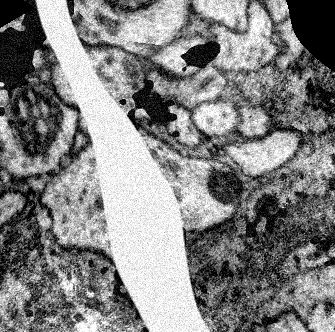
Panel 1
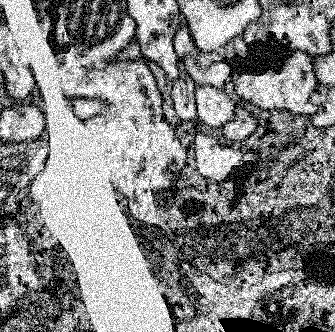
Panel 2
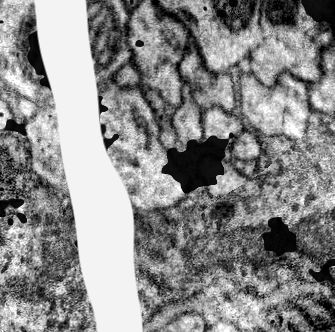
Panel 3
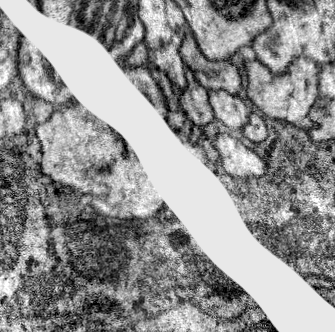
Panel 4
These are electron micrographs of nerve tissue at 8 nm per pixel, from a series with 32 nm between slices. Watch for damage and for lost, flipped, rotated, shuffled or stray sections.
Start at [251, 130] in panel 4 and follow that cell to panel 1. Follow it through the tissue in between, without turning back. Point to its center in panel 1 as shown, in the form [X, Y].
[257, 125]

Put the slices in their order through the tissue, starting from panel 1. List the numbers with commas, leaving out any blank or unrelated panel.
1, 2, 4, 3

